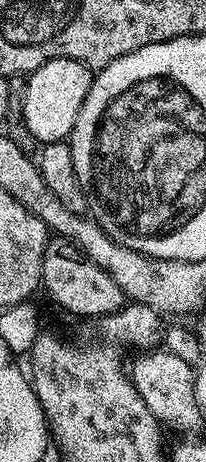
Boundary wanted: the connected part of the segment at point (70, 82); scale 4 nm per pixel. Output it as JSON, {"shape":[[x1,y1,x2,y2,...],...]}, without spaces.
{"shape":[[68,58,46,60,44,66,29,73,26,97,22,100,21,119,24,121,24,127,39,145,57,144,69,137,76,118,84,106,84,98,90,89,91,79,91,69]]}

